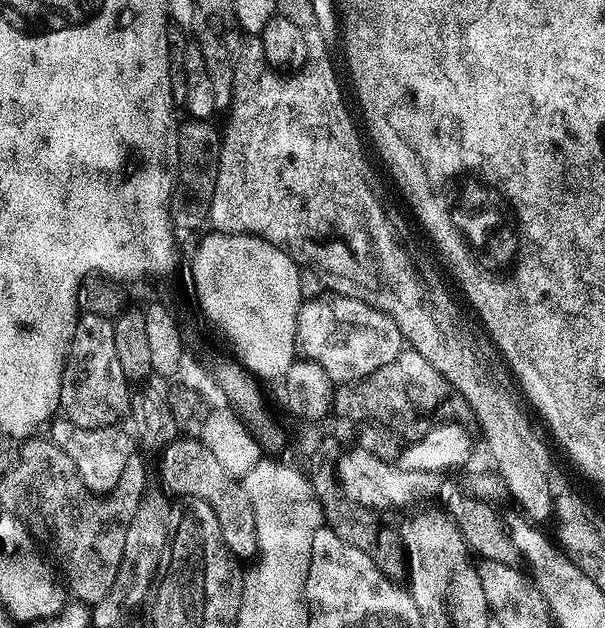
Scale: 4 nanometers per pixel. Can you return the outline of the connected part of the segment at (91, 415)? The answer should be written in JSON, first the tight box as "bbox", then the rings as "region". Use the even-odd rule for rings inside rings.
{"bbox":[60,313,130,428],"region":[[[83,313],[68,342],[68,357],[63,360],[60,407],[63,419],[82,428],[110,428],[119,425],[130,411],[130,382],[118,366],[114,354],[114,326],[98,314]]]}

